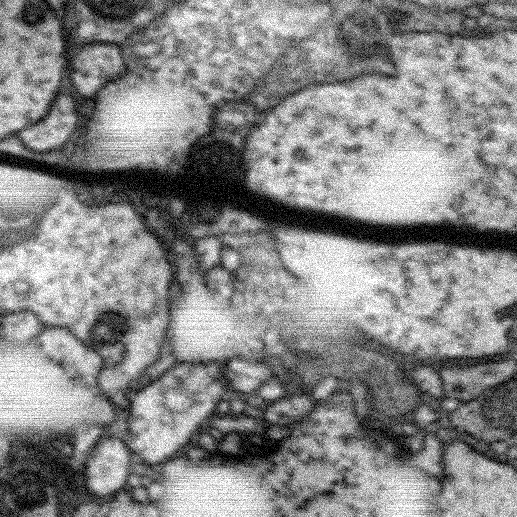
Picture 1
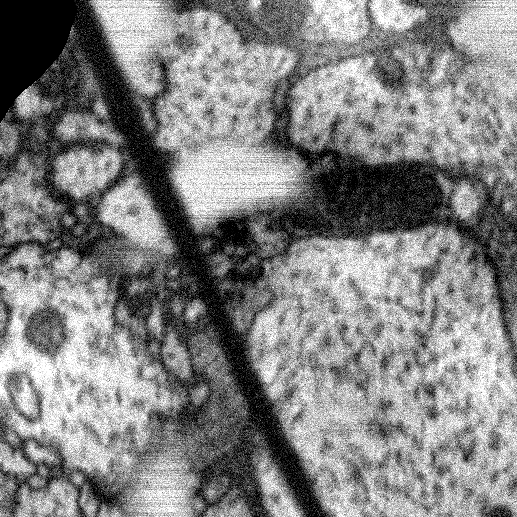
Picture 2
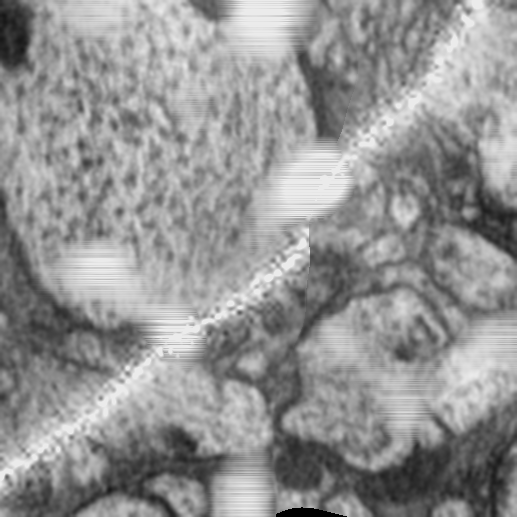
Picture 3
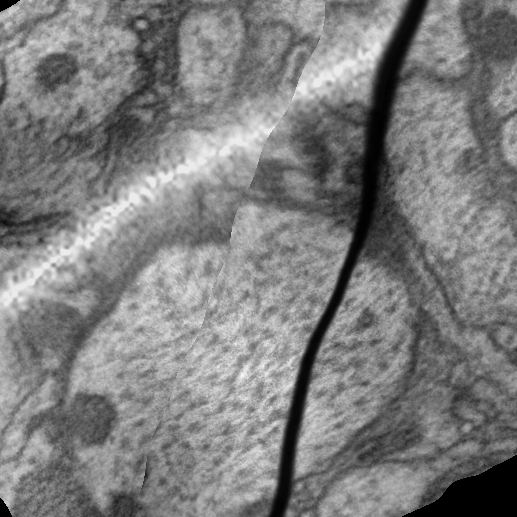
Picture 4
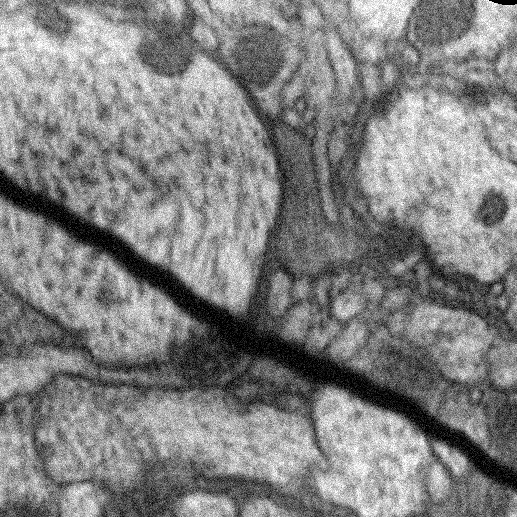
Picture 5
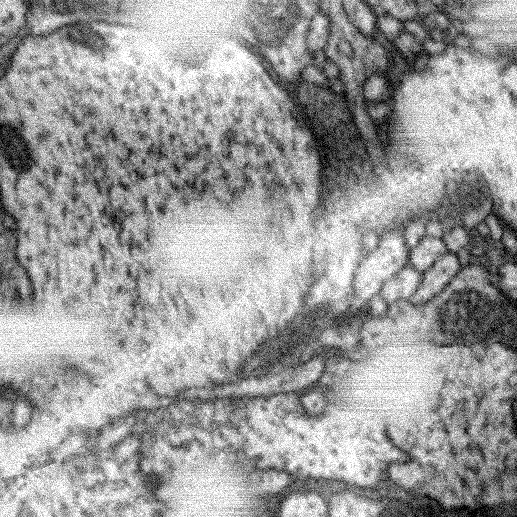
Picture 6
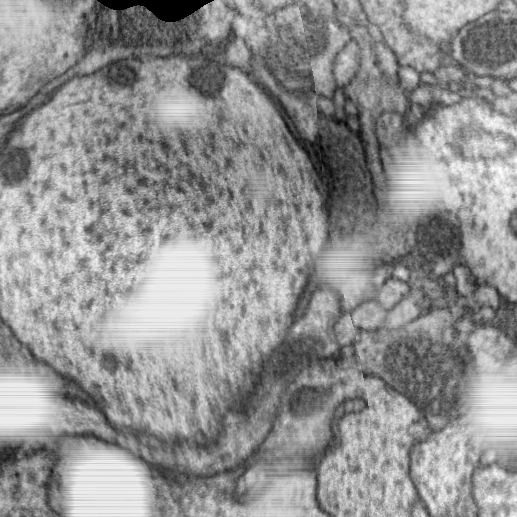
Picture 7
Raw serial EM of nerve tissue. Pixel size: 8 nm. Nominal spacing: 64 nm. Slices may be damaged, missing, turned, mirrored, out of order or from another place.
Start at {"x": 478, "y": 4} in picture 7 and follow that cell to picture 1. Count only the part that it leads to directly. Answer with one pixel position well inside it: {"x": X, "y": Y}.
{"x": 483, "y": 504}

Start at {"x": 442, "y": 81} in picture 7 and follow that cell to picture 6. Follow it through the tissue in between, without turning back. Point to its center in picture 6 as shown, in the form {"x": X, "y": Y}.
{"x": 438, "y": 20}

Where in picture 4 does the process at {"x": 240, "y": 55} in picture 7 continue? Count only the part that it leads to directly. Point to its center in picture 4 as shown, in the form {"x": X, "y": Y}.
{"x": 39, "y": 402}

